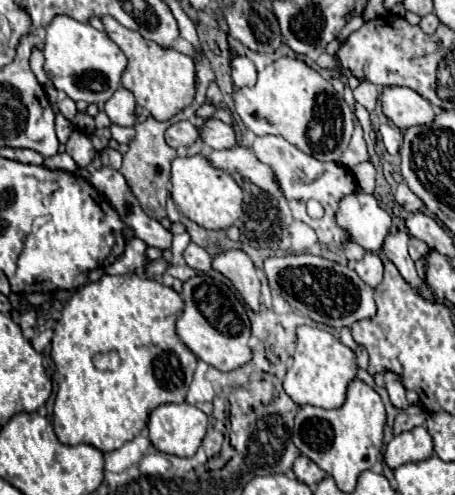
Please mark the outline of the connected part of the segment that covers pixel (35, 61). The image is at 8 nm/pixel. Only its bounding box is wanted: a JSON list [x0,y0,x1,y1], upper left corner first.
[30,52,52,86]

